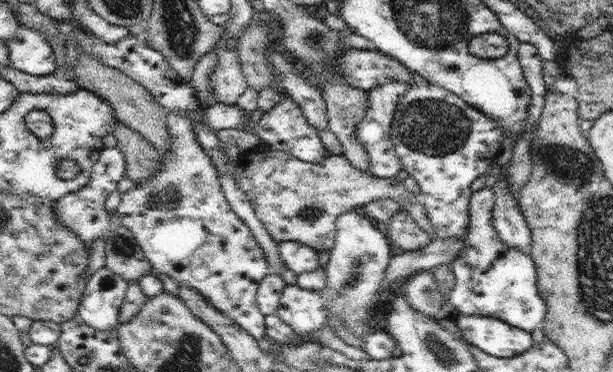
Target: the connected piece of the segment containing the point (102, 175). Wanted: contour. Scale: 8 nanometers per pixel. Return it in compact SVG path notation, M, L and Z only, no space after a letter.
M119 147L105 148L100 152L97 163L93 167L89 184L78 192L73 191L59 198L53 204L55 217L69 229L73 231L87 247L92 247L99 237L105 236L111 226L109 214L105 210L105 199L112 191L118 189L119 181L126 175L125 155L121 153Z

